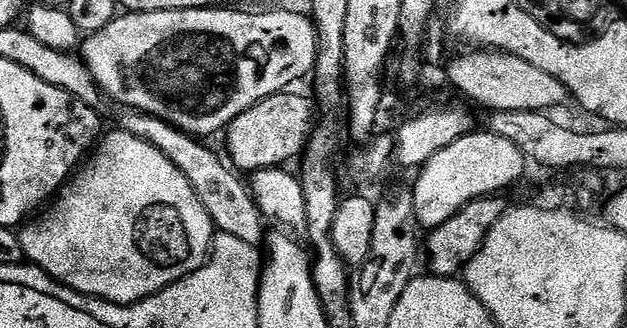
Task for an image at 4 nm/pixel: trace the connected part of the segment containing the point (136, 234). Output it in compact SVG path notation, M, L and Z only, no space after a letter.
M112 130L112 133L107 136L108 133L99 141L98 147L91 153L90 159L83 165L82 170L77 171L69 179L63 191L59 193L58 199L55 201L56 209L46 213L41 220L33 219L31 222L25 223L19 229L18 235L25 257L48 276L53 276L60 284L74 289L75 292L81 292L83 296L94 296L98 300L108 300L111 304L137 304L138 301L145 300L147 296L153 296L156 292L170 287L174 282L181 280L183 276L197 272L210 255L214 229L210 214L206 214L206 206L202 206L202 202L198 202L198 194L194 194L188 179L174 166L174 162L170 162L170 158L166 158L166 154L154 150L154 146L142 142L129 132Z

